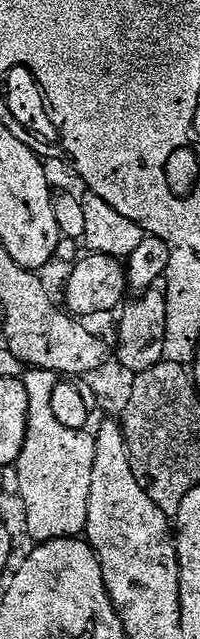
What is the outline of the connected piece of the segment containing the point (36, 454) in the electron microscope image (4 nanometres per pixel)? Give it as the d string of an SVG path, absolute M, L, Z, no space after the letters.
M28 368L21 380L30 394L27 415L27 438L17 462L19 497L27 512L27 533L32 542L60 541L62 537L78 538L87 527L89 495L93 483L95 438L81 429L61 427L53 416L51 392L57 384L56 374Z

